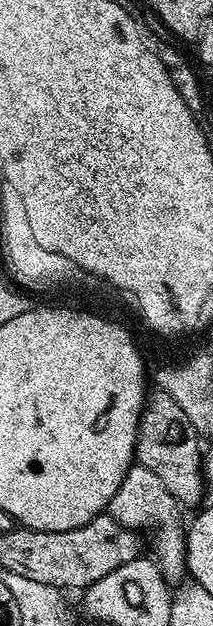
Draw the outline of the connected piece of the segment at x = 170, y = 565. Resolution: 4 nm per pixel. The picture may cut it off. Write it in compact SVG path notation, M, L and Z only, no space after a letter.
M140 465L130 467L127 477L123 477L123 485L119 485L115 497L111 497L107 508L107 514L115 521L119 521L119 525L138 533L153 531L153 553L151 555L158 569L169 581L174 581L180 575L184 576L187 571L186 528L183 523L181 527L180 521L177 520L177 511L179 512L179 504L175 501L175 497L171 497L171 493L167 493L167 485L163 485L163 481L159 481L159 477L151 469Z

